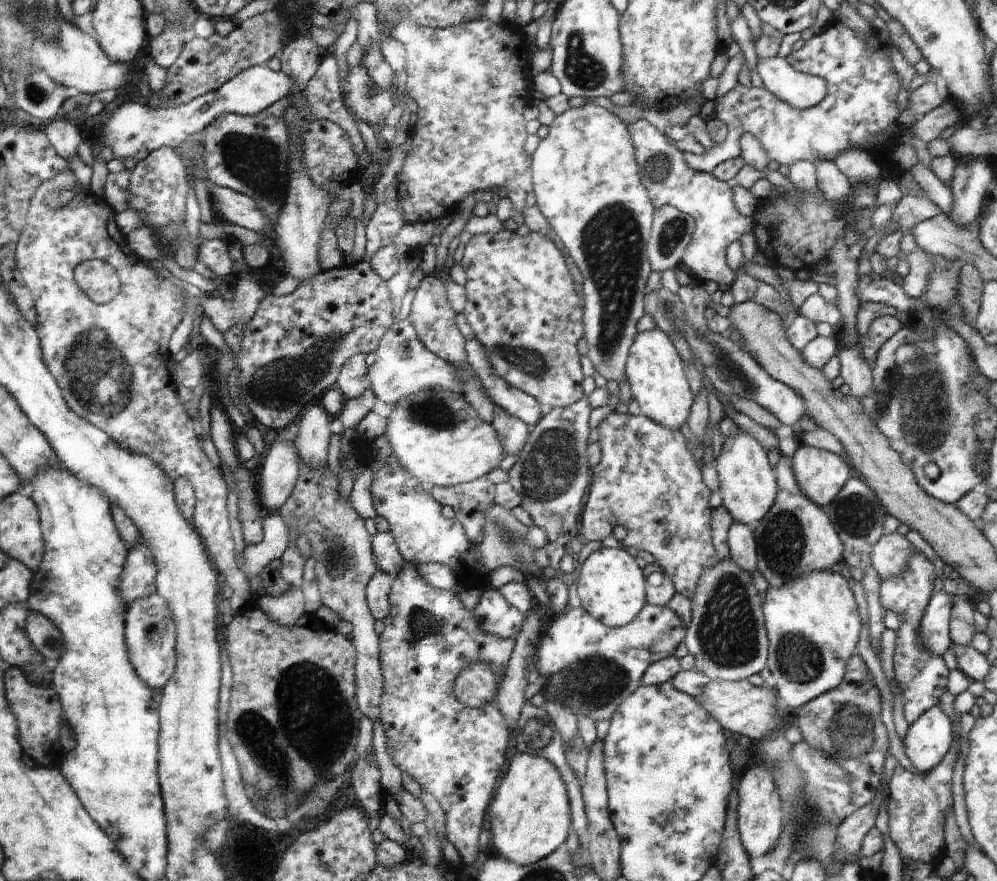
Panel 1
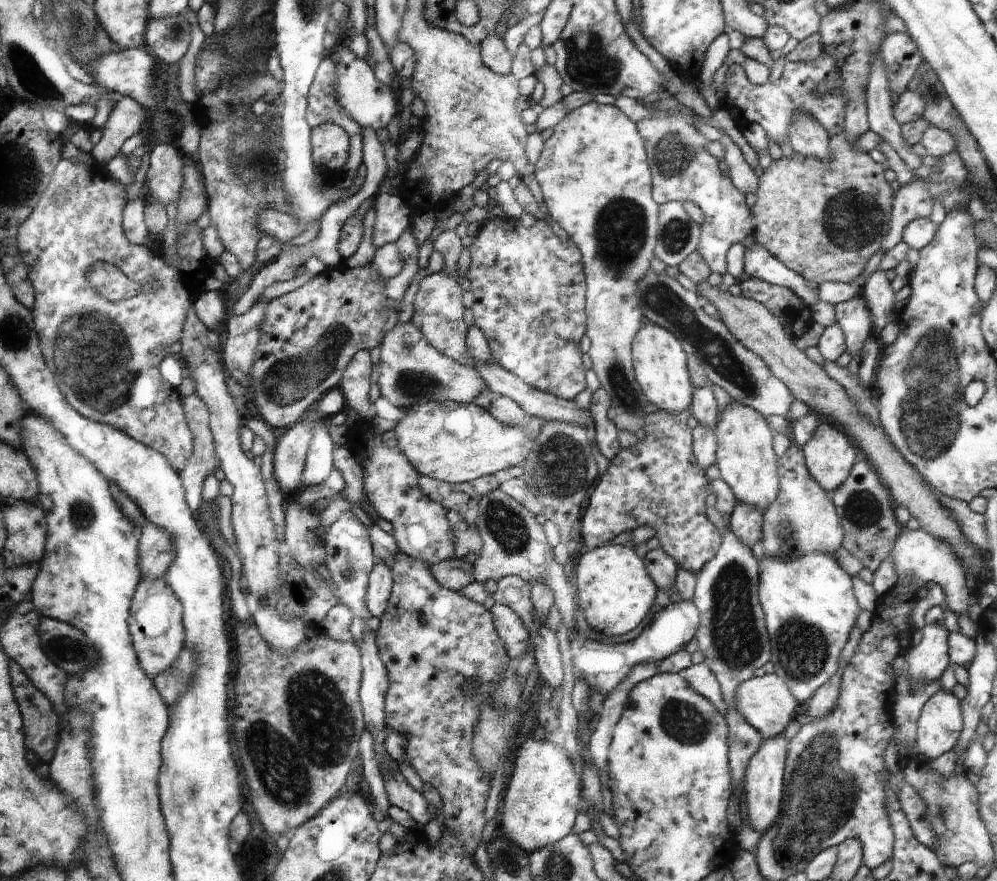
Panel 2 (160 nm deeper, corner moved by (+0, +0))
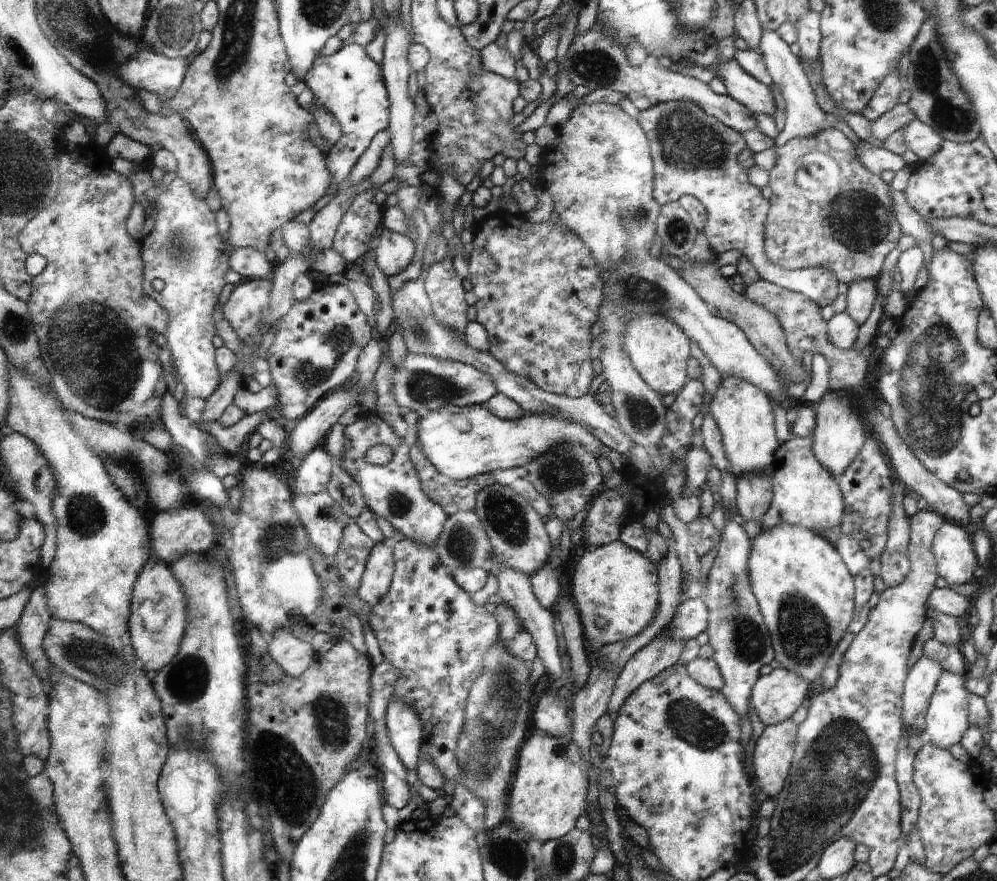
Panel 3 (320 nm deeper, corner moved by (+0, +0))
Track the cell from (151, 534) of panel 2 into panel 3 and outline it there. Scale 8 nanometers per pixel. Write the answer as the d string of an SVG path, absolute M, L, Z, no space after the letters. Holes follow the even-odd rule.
M202 505L154 512L151 528L152 548L156 551L154 558L170 566L187 554L206 554L216 546L214 531Z

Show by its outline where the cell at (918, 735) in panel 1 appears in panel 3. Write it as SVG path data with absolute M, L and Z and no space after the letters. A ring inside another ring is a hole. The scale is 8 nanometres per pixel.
M944 671L938 679L936 690L929 702L927 713L925 714L925 740L948 749L953 744L961 742L966 730L969 727L969 702L968 690L965 685L967 676Z

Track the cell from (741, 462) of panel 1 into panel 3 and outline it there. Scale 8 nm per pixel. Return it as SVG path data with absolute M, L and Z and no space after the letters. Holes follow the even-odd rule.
M738 375L723 378L716 392L709 397L710 414L714 417L722 435L722 444L730 461L732 474L764 473L764 468L774 460L778 448L774 434L772 402L765 390L754 386Z

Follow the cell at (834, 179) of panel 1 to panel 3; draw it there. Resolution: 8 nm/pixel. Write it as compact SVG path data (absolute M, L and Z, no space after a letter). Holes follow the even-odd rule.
M763 28L759 52L764 57L771 79L780 88L786 104L785 129L775 138L775 146L781 147L793 138L812 136L828 127L827 113L816 103L814 89L806 77L805 68L800 63L799 57L792 53L789 44L786 44L776 31Z

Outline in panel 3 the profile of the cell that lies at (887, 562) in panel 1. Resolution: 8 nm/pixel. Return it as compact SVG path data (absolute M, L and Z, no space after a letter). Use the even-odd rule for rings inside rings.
M945 520L934 535L931 546L939 576L953 588L975 582L973 576L978 562L971 530L967 527Z

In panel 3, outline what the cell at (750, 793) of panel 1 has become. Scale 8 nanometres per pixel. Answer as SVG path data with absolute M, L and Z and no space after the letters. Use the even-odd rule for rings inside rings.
M792 719L765 726L760 734L753 753L754 776L761 786L764 798L772 798L783 790L794 762L794 742L796 742L796 724Z

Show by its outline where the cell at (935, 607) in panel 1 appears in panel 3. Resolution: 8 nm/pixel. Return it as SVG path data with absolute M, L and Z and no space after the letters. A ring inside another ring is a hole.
M926 655L909 668L903 688L901 717L904 731L925 735L925 714L936 690L940 675L944 672L938 661Z

